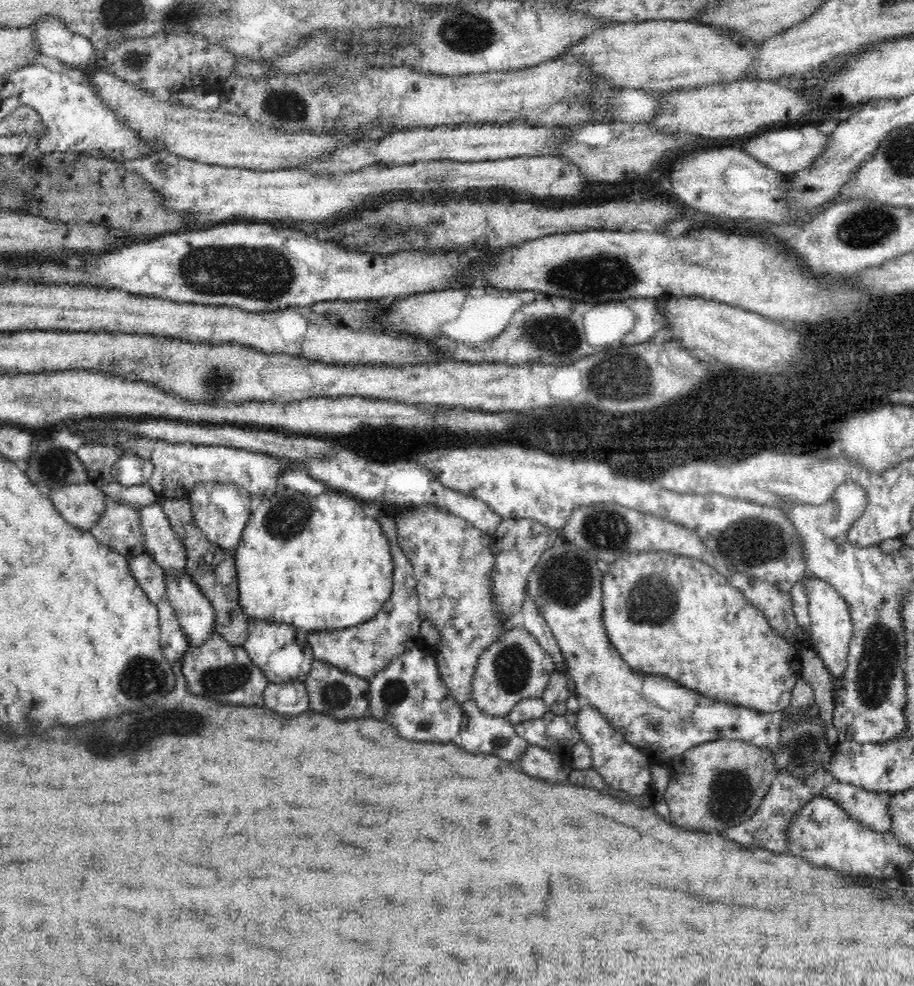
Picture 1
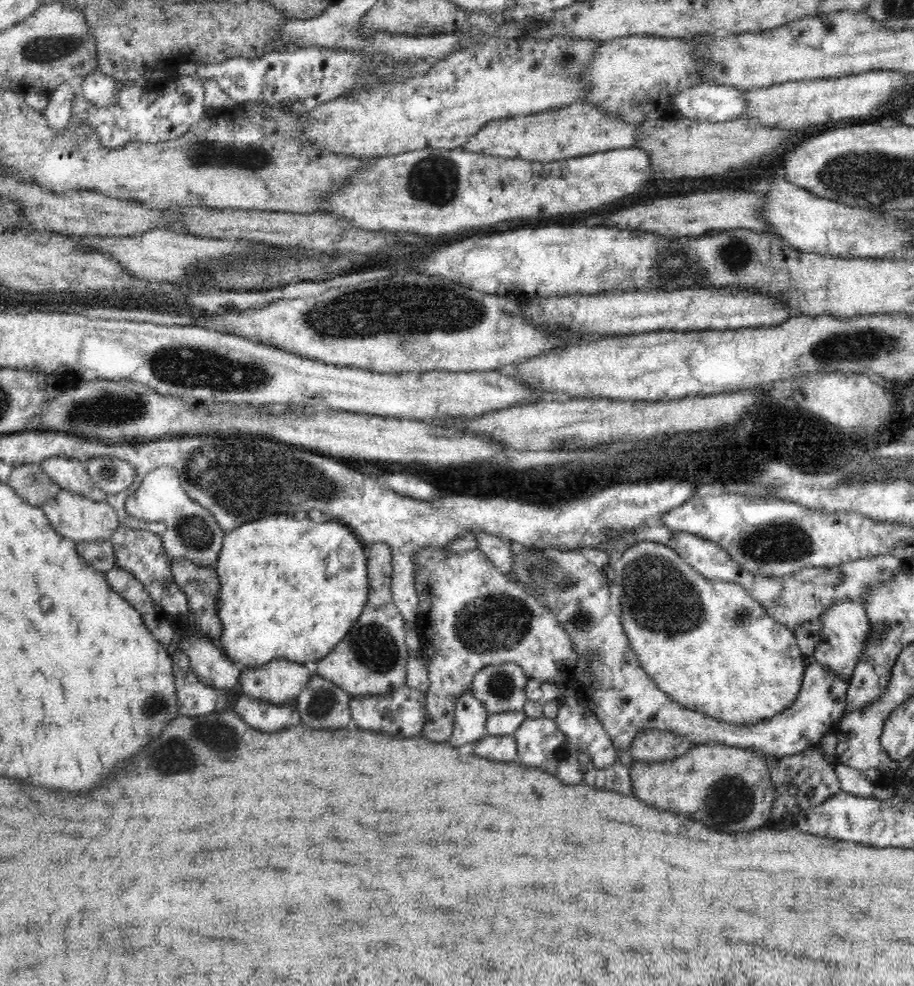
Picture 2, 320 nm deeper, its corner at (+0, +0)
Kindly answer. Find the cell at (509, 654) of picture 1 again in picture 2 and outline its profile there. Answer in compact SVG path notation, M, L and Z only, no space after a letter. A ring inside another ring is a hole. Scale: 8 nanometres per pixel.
M505 662L485 666L472 682L474 696L482 702L489 715L522 710L528 676L522 667Z

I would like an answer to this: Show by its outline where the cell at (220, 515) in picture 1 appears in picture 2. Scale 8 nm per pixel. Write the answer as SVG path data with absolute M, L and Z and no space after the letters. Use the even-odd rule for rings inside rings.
M161 466L148 473L142 482L137 484L136 492L126 498L124 509L128 515L138 520L164 522L166 528L160 537L170 563L176 559L184 559L196 563L198 567L216 565L226 532L220 529L212 513L192 501L186 494L174 467Z

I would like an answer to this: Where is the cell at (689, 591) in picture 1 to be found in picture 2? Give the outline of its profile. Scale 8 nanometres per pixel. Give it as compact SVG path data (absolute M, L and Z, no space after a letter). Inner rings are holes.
M652 541L638 542L627 548L614 565L614 581L620 585L622 623L626 629L632 652L637 654L640 664L647 674L656 682L658 689L664 691L670 699L682 707L708 715L716 721L732 723L732 725L757 725L769 721L777 714L788 710L796 702L803 684L803 674L806 668L805 657L797 646L797 634L792 633L787 626L777 622L764 610L764 607L740 585L733 582L717 581L704 578L673 549L664 544Z

